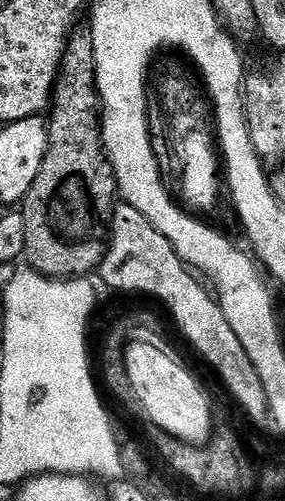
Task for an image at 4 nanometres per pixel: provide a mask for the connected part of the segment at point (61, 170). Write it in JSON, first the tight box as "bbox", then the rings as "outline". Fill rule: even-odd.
{"bbox":[22,25,118,279],"outline":[[[88,25],[73,27],[64,46],[64,56],[60,62],[60,72],[56,74],[56,84],[52,90],[52,102],[48,121],[48,148],[42,157],[42,169],[30,185],[30,193],[22,200],[22,210],[26,221],[26,249],[24,259],[27,266],[39,275],[50,279],[75,279],[88,277],[99,268],[104,259],[112,230],[112,215],[116,212],[118,188],[116,174],[104,152],[104,128],[100,90],[96,84],[96,54],[94,37]]]}

